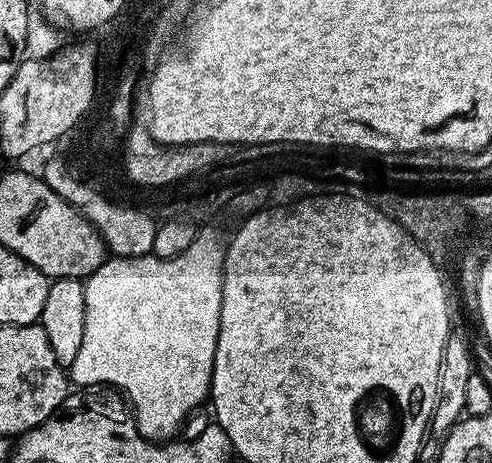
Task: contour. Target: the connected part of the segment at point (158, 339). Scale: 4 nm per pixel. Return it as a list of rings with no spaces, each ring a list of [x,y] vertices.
[[[197,235],[196,241],[186,250],[182,250],[182,254],[178,254],[174,258],[166,258],[161,260],[158,256],[151,254],[143,257],[144,273],[141,276],[120,276],[121,261],[116,258],[105,259],[102,266],[98,266],[98,270],[94,270],[94,274],[87,277],[83,281],[84,293],[86,294],[86,306],[89,310],[104,312],[108,308],[108,312],[112,316],[96,316],[90,314],[84,323],[82,330],[82,346],[78,350],[78,358],[74,358],[70,369],[70,380],[73,385],[81,384],[86,390],[93,386],[111,386],[119,390],[130,401],[131,407],[136,407],[136,416],[134,415],[134,423],[136,429],[147,439],[153,442],[163,441],[165,438],[172,438],[176,431],[184,424],[184,419],[199,406],[200,403],[207,401],[210,396],[212,386],[211,371],[204,370],[200,373],[196,369],[196,364],[192,360],[188,360],[188,352],[204,352],[210,354],[216,349],[216,339],[218,338],[218,326],[220,325],[220,303],[222,302],[222,278],[224,277],[224,254],[225,249],[212,236]]]

